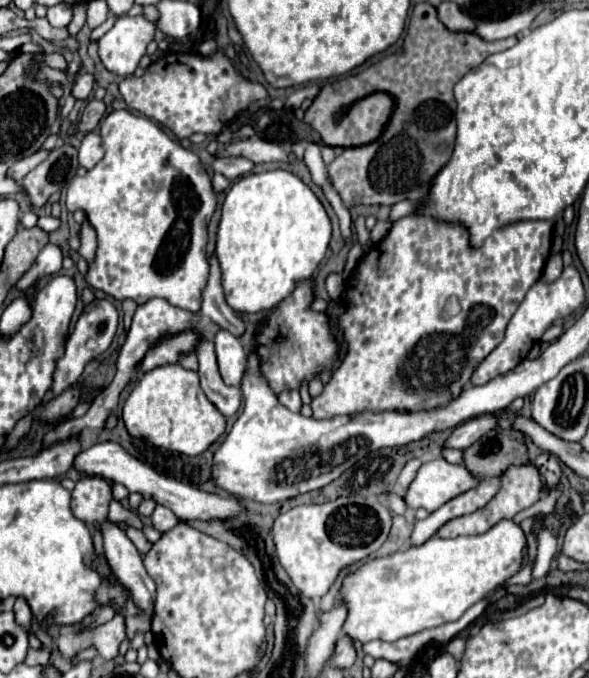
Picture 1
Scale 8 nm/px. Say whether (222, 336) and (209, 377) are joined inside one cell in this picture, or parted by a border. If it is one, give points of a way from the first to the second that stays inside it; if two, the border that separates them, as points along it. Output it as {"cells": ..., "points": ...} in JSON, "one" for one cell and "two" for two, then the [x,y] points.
{"cells":"two","points":[[214,342],[215,352],[217,355],[217,364],[219,367],[220,375],[224,380],[224,383],[226,385],[234,387],[239,386]]}

